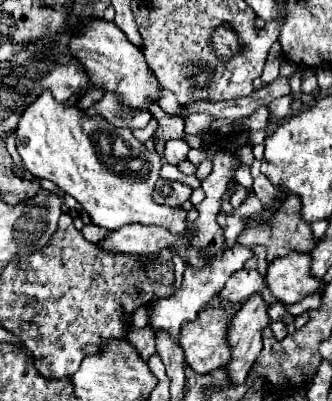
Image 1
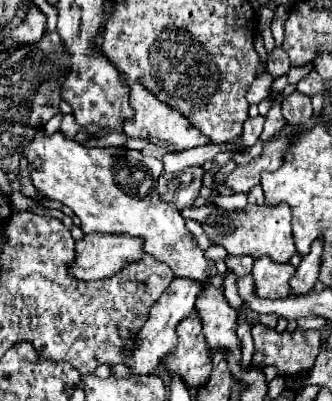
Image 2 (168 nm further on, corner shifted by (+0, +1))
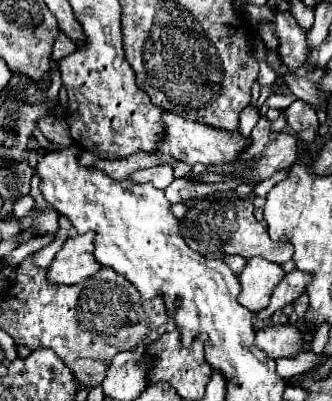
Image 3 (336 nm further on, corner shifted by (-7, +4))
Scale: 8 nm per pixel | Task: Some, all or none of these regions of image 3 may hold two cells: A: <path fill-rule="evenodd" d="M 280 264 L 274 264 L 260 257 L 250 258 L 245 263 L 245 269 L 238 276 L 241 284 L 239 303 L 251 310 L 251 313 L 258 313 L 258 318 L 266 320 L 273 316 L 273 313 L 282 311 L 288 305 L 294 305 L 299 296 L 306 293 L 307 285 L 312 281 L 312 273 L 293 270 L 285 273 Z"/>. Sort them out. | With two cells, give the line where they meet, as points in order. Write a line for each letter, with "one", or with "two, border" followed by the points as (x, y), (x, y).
A: two, border (286, 274), (274, 288), (269, 302), (258, 313)

